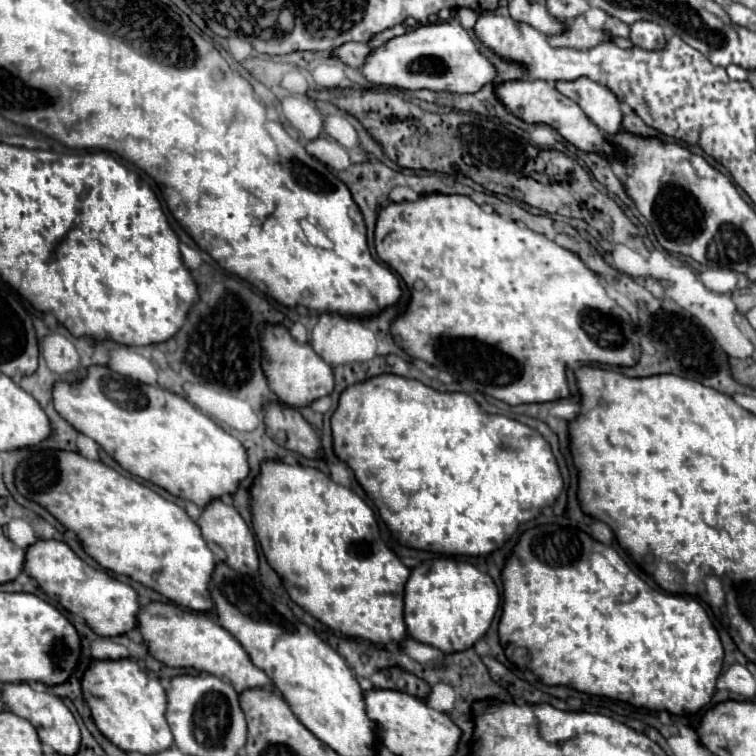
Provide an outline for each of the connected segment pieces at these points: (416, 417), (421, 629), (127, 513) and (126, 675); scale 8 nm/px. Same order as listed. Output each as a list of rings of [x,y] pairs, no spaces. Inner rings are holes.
[[[384,373],[384,375],[376,375],[376,377],[370,377],[370,379],[360,381],[360,383],[348,385],[340,395],[340,401],[338,401],[338,407],[330,419],[330,425],[332,425],[334,455],[340,461],[348,463],[348,467],[354,471],[356,481],[362,485],[366,495],[378,507],[378,513],[380,513],[382,521],[386,523],[386,527],[390,529],[390,533],[396,537],[398,543],[402,543],[406,547],[424,549],[424,551],[442,553],[442,555],[452,555],[452,557],[488,555],[494,549],[502,547],[504,541],[516,533],[520,523],[534,519],[544,507],[552,505],[554,499],[562,491],[562,477],[558,473],[558,465],[556,465],[556,459],[550,451],[550,445],[544,441],[544,437],[538,431],[534,431],[532,427],[522,425],[522,423],[508,419],[504,415],[482,413],[478,403],[466,393],[440,393],[440,391],[436,391],[436,389],[416,381],[416,379],[406,379],[400,375]]]
[[[448,557],[432,559],[410,569],[404,595],[404,623],[406,633],[442,653],[456,653],[470,649],[488,631],[498,609],[500,595],[490,575],[478,571],[466,561]]]
[[[34,449],[16,465],[14,485],[26,499],[40,503],[66,529],[74,531],[84,551],[104,569],[128,575],[192,611],[214,607],[208,583],[216,561],[202,539],[200,527],[182,507],[154,493],[148,485],[120,475],[102,461],[60,449]],[[54,461],[58,469],[56,483]]]
[[[94,659],[84,671],[82,693],[98,731],[122,751],[138,751],[150,755],[172,745],[174,739],[164,717],[166,691],[160,685],[158,677],[138,665],[136,659]]]

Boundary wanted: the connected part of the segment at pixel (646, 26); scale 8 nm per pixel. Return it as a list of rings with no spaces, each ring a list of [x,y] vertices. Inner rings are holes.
[[[638,21],[630,29],[630,41],[640,49],[664,49],[666,37],[658,23]]]

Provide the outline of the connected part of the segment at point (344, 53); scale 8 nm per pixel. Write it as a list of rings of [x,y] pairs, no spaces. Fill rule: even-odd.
[[[346,43],[346,45],[340,45],[338,49],[334,49],[334,53],[336,53],[336,57],[342,61],[342,63],[346,63],[346,65],[350,65],[350,67],[362,67],[364,65],[364,61],[366,61],[366,55],[370,53],[372,49],[366,45],[366,43]]]

